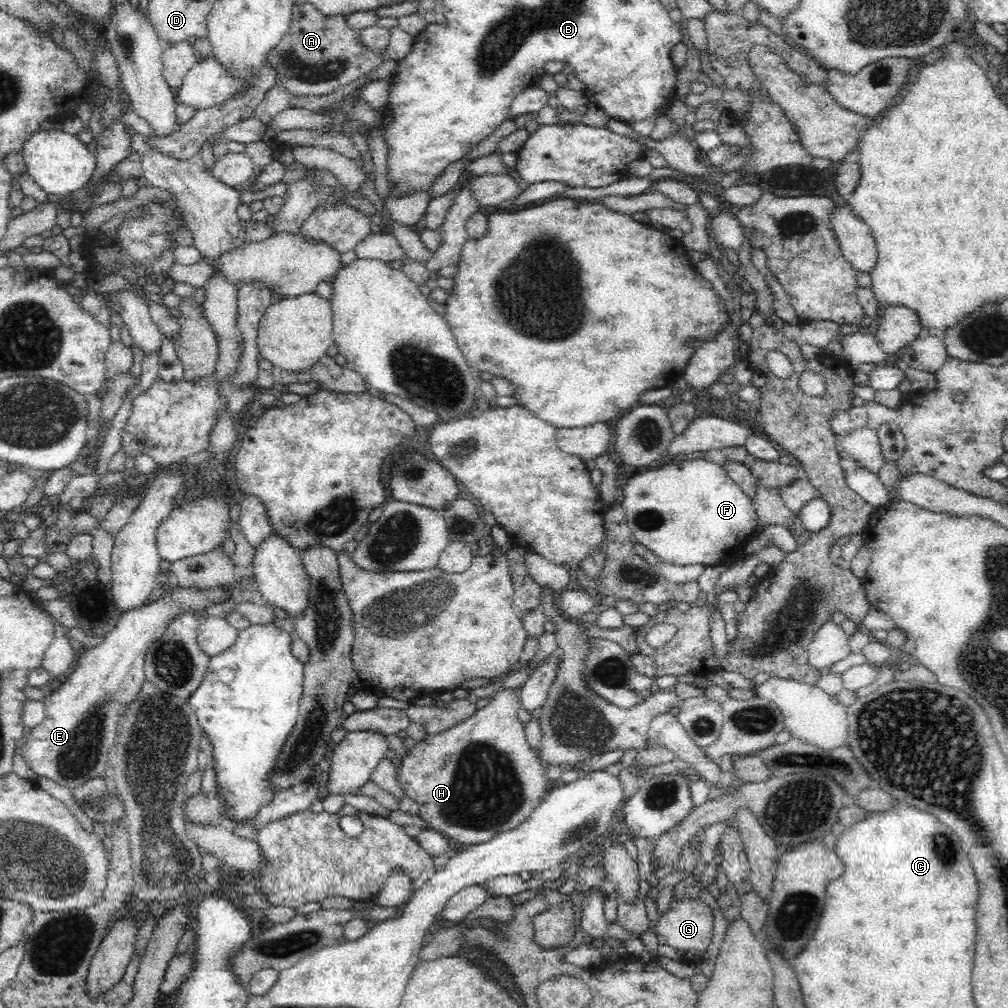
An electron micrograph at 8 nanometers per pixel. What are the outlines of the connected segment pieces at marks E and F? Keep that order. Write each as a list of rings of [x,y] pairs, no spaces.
[[[242,580],[213,587],[176,584],[172,589],[166,589],[157,601],[123,612],[104,642],[96,648],[88,648],[82,656],[78,654],[67,680],[43,698],[44,720],[31,728],[28,740],[20,750],[30,771],[66,788],[104,776],[119,718],[146,682],[144,660],[150,646],[164,635],[172,619],[188,611],[196,614],[204,607],[214,606],[232,596],[239,598],[243,595],[242,590]]]
[[[686,460],[678,464],[666,464],[649,471],[636,472],[626,488],[622,490],[622,508],[626,516],[627,526],[632,532],[634,541],[649,549],[664,563],[689,566],[700,564],[704,567],[718,564],[735,565],[745,557],[746,542],[754,538],[756,528],[756,508],[750,493],[740,489],[727,475],[727,472],[715,462],[707,460]]]

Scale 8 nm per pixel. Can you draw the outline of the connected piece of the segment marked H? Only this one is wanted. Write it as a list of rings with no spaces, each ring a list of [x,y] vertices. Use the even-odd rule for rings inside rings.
[[[504,689],[499,690],[491,699],[490,703],[485,707],[478,709],[472,716],[461,720],[451,726],[444,732],[427,735],[427,737],[419,743],[414,743],[412,749],[409,750],[409,755],[403,756],[400,761],[400,767],[396,771],[396,779],[398,779],[398,785],[402,789],[402,792],[412,798],[414,802],[418,803],[419,816],[422,817],[428,824],[428,828],[441,833],[446,836],[451,843],[470,844],[476,845],[494,838],[500,832],[506,832],[516,828],[520,823],[524,822],[533,809],[539,806],[540,801],[544,798],[544,795],[549,791],[549,781],[546,776],[546,765],[541,760],[537,749],[532,748],[530,743],[526,740],[526,733],[524,732],[523,722],[517,717],[518,710],[521,708],[521,700],[519,697],[519,691],[516,689]]]

